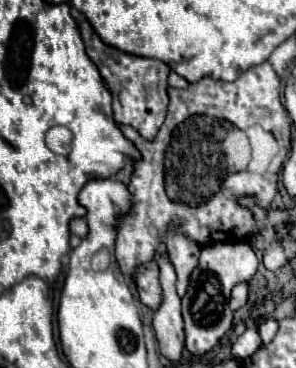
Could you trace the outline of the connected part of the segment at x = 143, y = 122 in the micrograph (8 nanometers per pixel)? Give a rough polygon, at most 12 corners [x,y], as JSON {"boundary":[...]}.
{"boundary":[[86,18],[80,34],[118,124],[156,138],[168,110],[170,68],[120,54]]}

